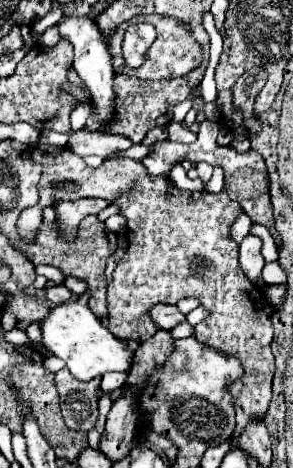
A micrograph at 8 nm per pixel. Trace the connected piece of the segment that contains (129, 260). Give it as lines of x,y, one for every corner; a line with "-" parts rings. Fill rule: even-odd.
37,141
31,145
31,157
41,163
43,175
37,185
39,189
39,207
53,205
55,201
73,201
83,197
99,197
107,199
121,207
121,215
127,217
127,241
129,247
125,251
125,257
117,263
113,271
113,279
107,287
107,303
109,303
109,321
107,327
111,333
115,333
121,339
133,339
137,343
151,338
158,330
149,315
149,309
157,303
169,303
175,305
177,299
183,297
197,297
203,307
211,311
211,315
201,321
195,327
195,337
203,345
209,345
225,355
235,355
245,375
237,385
233,385
233,397
235,397
235,409
237,409
237,427
231,439
231,449
237,449
237,433
249,425
249,421
263,419
269,403
271,403
271,381
275,375
275,359
271,353
271,339
273,339
273,325
271,315
273,307
265,301
261,289
253,285
245,273
241,273
239,267
239,245
229,237
231,223
241,213
241,207
237,201
231,201
225,191
221,193
191,193
177,189
167,177
149,177
145,173
145,167
139,161
133,161
129,157
109,159
103,161
99,169
91,169
85,165
85,161
71,153
69,149
61,149
55,145
47,145

